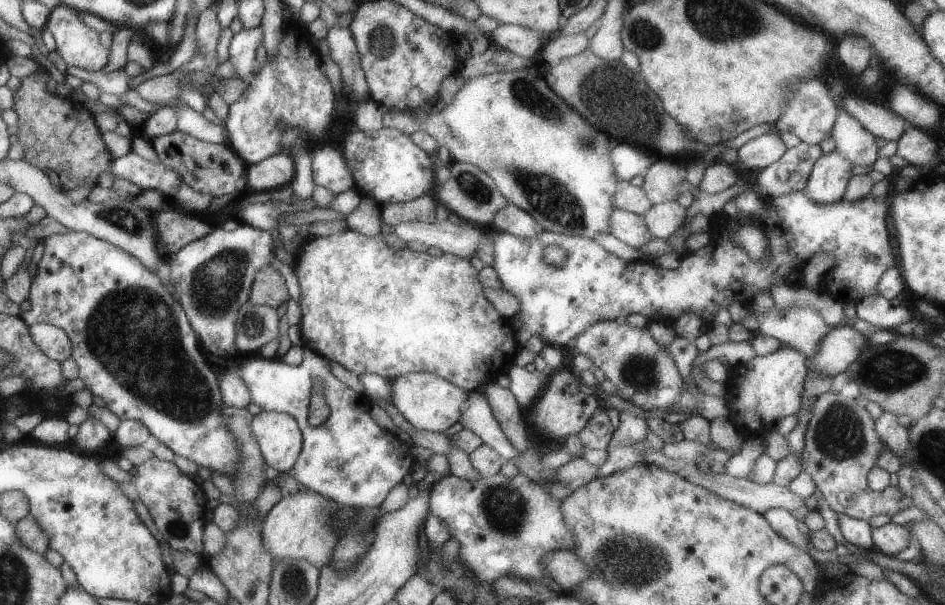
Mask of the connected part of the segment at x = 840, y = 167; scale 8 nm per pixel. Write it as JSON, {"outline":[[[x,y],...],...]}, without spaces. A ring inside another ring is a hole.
{"outline":[[[837,149],[822,154],[813,165],[803,191],[815,202],[825,204],[843,198],[852,164]]]}

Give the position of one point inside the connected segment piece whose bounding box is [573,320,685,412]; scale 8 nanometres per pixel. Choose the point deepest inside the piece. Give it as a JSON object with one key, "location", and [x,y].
{"location":[644,374]}

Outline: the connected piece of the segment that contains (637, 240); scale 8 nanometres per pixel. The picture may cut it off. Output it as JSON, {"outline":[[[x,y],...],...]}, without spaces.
{"outline":[[[615,209],[609,215],[609,222],[610,234],[634,249],[639,249],[654,238],[641,215]]]}

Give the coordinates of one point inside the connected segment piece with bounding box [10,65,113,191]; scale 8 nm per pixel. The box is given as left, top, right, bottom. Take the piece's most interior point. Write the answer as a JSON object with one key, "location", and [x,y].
{"location":[58,134]}

